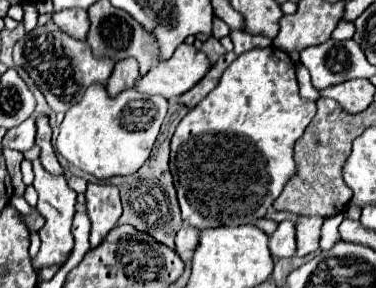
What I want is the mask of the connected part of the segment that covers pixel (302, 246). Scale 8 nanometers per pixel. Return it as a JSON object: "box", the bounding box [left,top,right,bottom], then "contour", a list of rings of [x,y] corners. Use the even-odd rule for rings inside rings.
{"box":[269,211,321,257],"contour":[[[269,211],[269,219],[275,221],[293,221],[295,223],[295,235],[297,235],[297,255],[303,257],[307,253],[313,253],[319,249],[319,235],[321,235],[321,217],[301,217],[285,211]]]}

